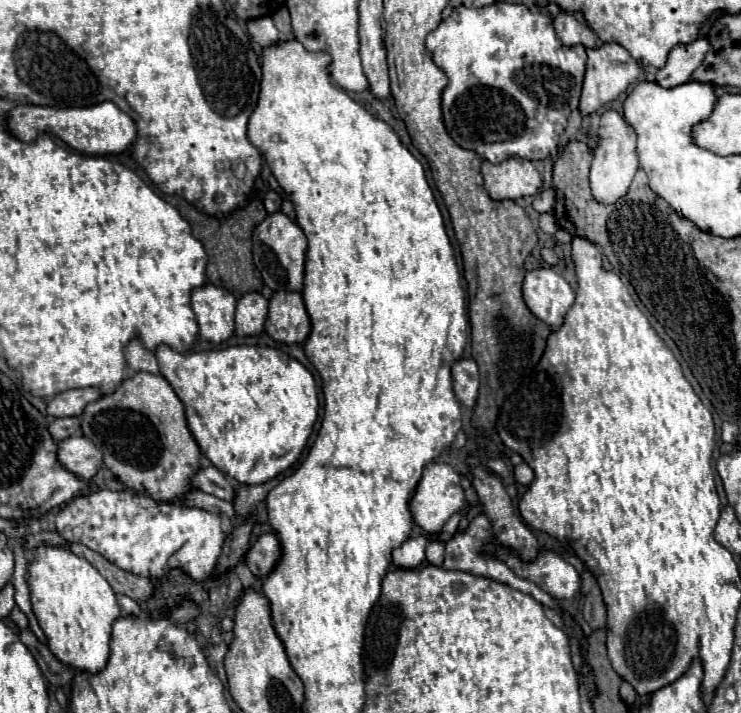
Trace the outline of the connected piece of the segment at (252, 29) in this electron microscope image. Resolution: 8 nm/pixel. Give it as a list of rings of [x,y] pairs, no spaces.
[[[260,17],[260,19],[248,21],[248,33],[262,47],[272,47],[272,45],[284,43],[284,35],[274,27],[270,17]]]

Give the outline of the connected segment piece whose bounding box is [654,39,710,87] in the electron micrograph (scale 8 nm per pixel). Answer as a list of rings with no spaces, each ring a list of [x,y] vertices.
[[[696,39],[692,43],[680,43],[668,53],[668,61],[656,71],[654,83],[660,87],[678,87],[690,81],[692,71],[702,63],[706,51],[710,49],[706,39]]]

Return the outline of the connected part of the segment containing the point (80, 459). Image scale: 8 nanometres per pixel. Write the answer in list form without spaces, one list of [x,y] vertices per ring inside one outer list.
[[[84,435],[64,439],[58,449],[58,459],[80,479],[92,479],[104,465],[102,451],[98,451],[98,447],[94,447],[94,443],[90,443]]]

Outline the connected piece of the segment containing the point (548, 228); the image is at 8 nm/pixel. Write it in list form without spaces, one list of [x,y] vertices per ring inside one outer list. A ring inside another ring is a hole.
[[[542,213],[538,225],[540,225],[540,229],[542,229],[544,233],[548,233],[548,235],[554,235],[554,233],[558,231],[558,223],[556,223],[556,219],[554,219],[552,213]]]

